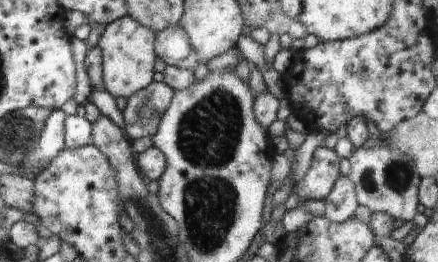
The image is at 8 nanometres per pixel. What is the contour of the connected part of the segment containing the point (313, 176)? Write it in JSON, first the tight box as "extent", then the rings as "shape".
{"extent":[294,146,340,202],"shape":[[[325,146],[318,147],[314,151],[312,164],[306,175],[294,183],[296,195],[302,202],[308,200],[325,201],[333,189],[334,183],[338,180],[340,173],[340,157],[333,149]]]}

